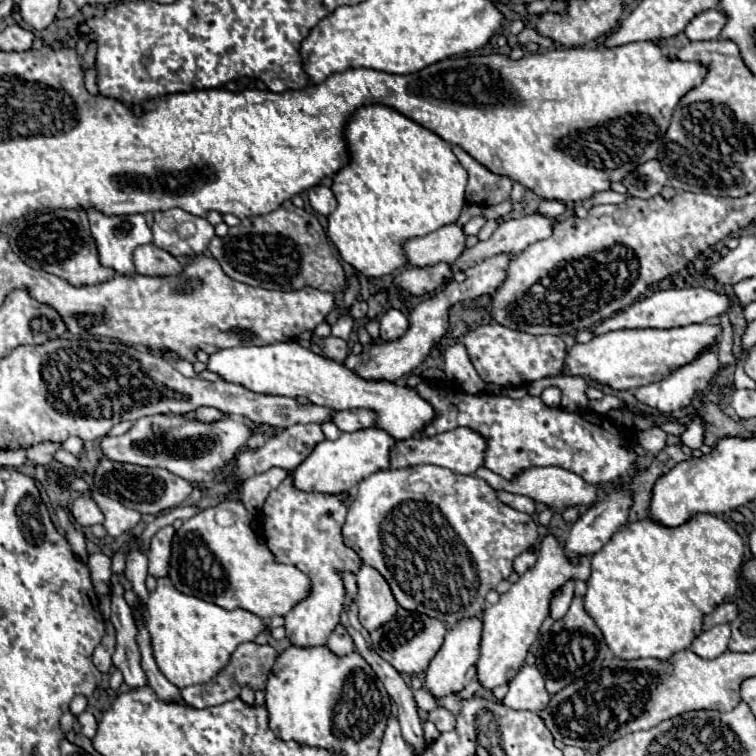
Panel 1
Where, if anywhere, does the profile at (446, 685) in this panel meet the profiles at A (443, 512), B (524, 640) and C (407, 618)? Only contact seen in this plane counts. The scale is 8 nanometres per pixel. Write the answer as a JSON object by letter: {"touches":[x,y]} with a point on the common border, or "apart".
{"A":{"touches":[463,618]},"B":{"touches":[479,645]},"C":{"touches":[437,652]}}

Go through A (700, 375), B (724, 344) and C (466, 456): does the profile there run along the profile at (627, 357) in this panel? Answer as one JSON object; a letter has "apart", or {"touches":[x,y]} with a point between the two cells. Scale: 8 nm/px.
{"A":{"touches":[677,368]},"B":{"touches":[720,333]},"C":"apart"}

